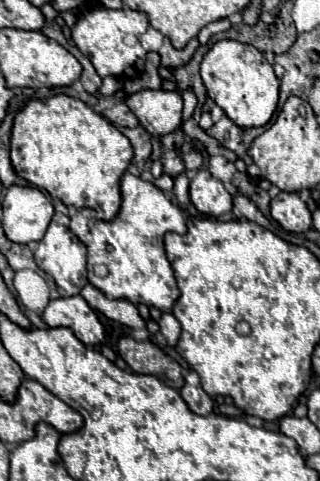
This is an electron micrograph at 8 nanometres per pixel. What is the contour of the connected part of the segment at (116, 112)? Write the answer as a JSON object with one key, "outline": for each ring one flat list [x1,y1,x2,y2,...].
{"outline":[[118,101,112,109,106,109,102,115,104,115,106,119,110,119,110,121,112,121,114,125,118,125,118,127,136,127,136,125,138,125,136,115,126,107,124,101]]}

